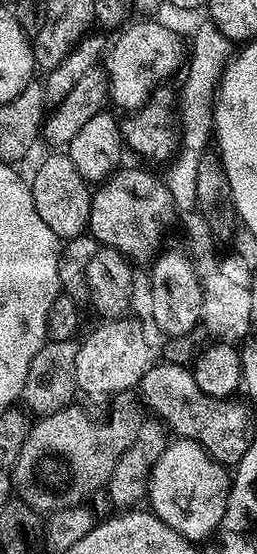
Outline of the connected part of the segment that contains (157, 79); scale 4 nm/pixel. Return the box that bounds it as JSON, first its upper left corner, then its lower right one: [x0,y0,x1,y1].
[103,19,187,111]

